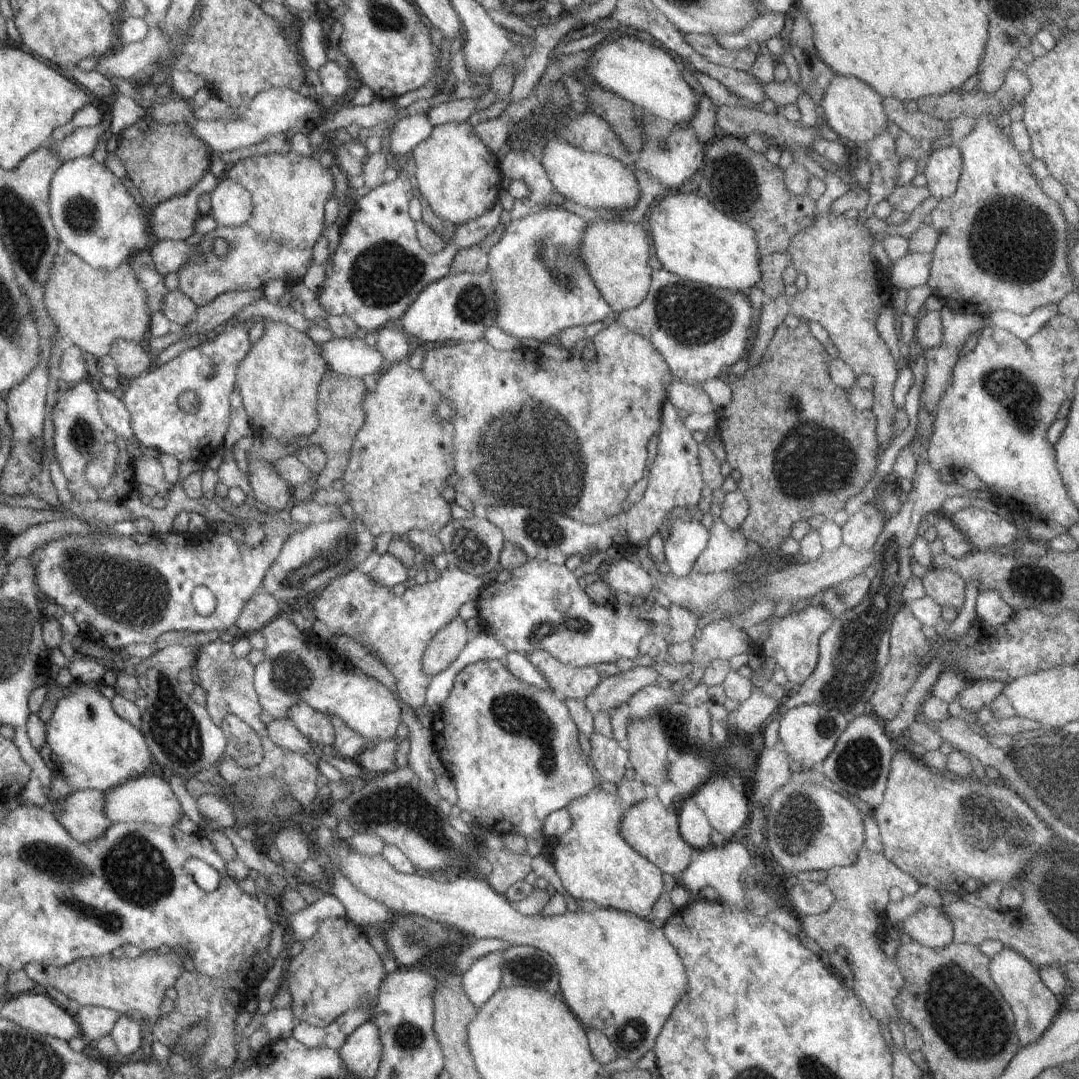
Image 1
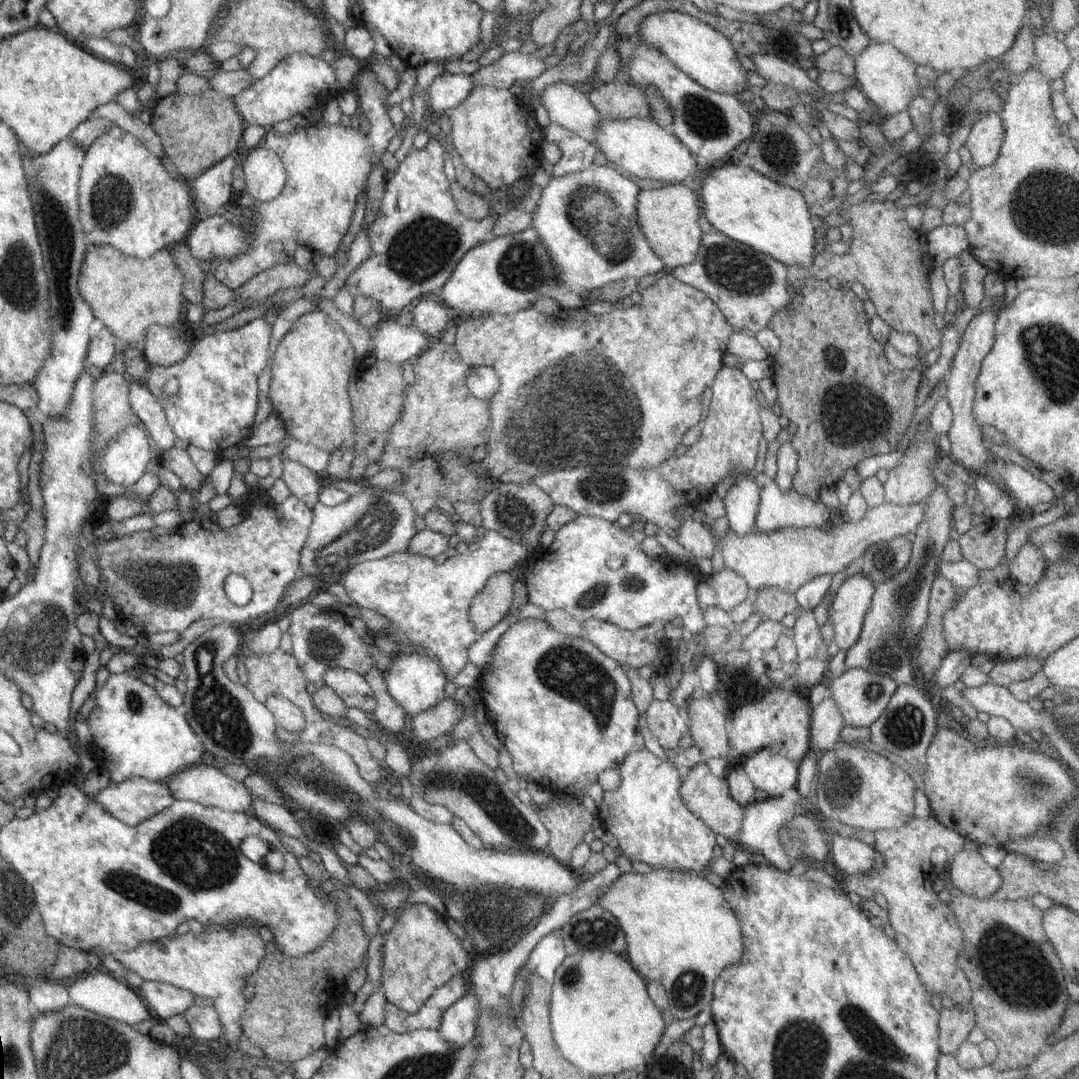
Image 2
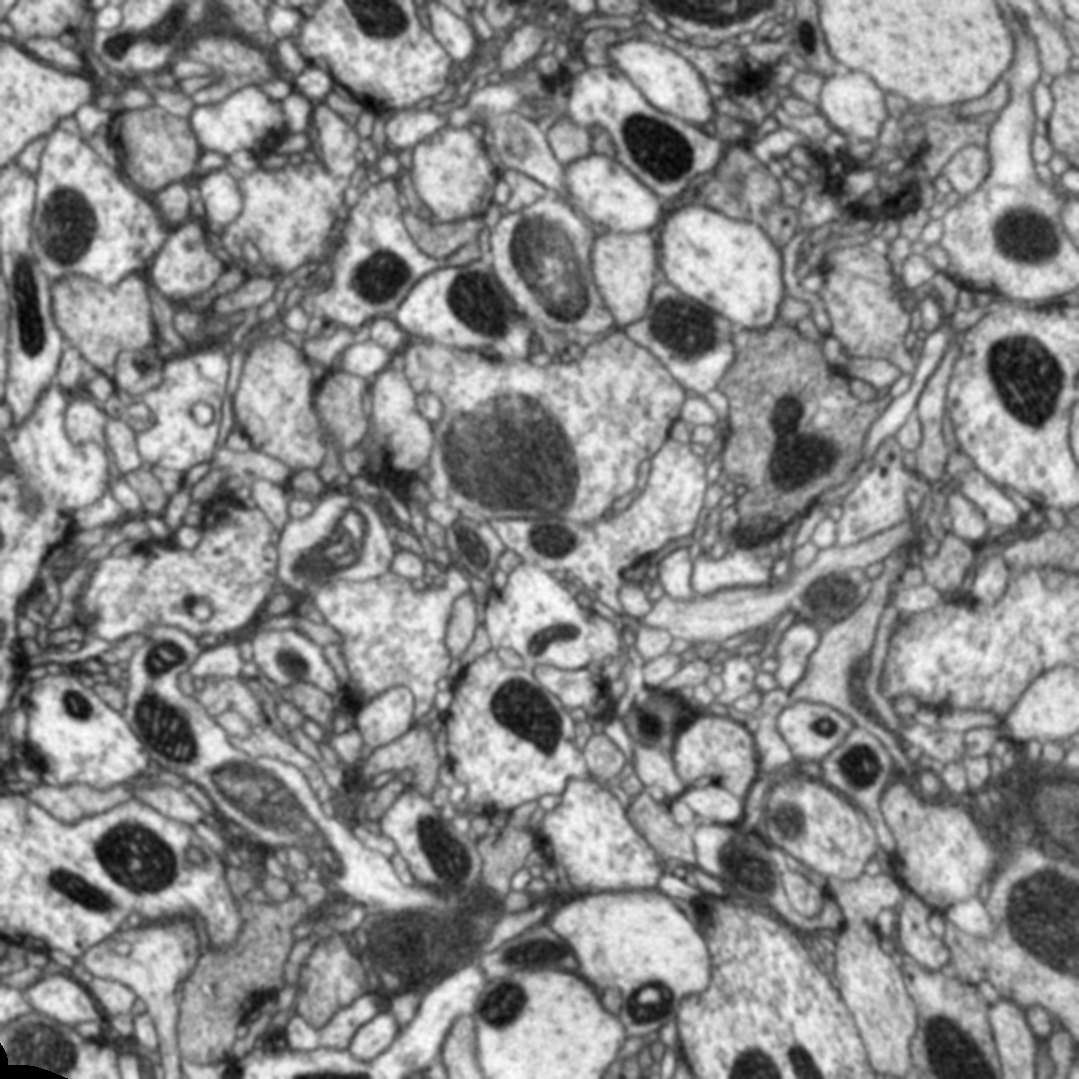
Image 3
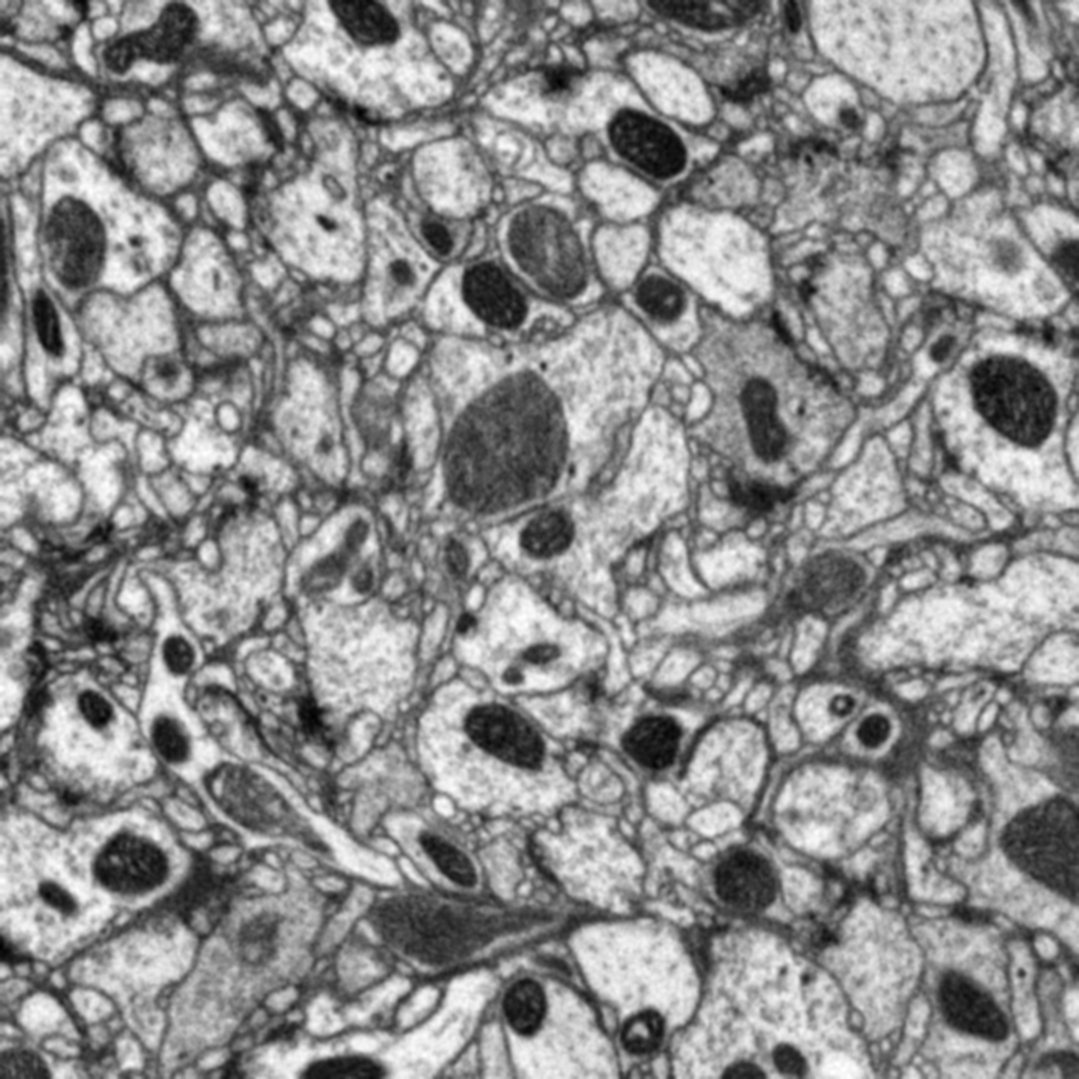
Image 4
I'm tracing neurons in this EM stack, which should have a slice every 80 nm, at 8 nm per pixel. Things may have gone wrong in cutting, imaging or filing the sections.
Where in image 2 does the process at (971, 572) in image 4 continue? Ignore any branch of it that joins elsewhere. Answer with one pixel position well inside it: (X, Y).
(1028, 566)

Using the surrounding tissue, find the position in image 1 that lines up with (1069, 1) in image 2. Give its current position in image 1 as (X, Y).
(1033, 32)

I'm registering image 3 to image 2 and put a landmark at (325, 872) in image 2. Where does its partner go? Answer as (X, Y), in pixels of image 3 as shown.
(255, 885)

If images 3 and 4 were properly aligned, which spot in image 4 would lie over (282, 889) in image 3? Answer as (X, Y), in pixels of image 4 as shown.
(289, 884)

